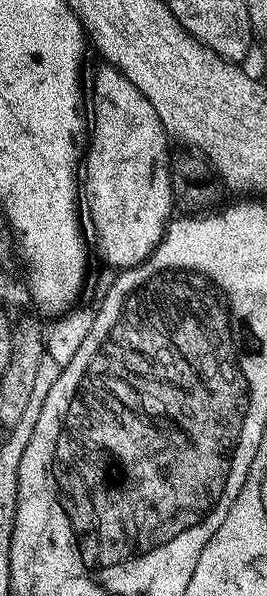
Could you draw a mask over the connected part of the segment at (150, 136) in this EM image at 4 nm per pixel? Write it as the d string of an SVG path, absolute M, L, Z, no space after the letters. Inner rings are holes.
M101 64L101 67L93 74L93 127L89 130L89 147L83 150L83 170L85 166L85 176L83 172L83 210L84 213L85 210L89 213L89 222L93 225L93 238L97 241L97 250L101 253L102 260L107 265L114 266L114 271L129 270L131 267L139 265L140 262L146 262L153 255L155 247L161 243L166 225L174 213L173 193L169 183L170 151L165 150L165 142L167 143L165 129L159 116L155 116L155 108L151 108L151 104L147 104L147 96L143 96L143 92L139 92L139 88L135 88L135 84L131 84L131 80L123 77L114 66Z

